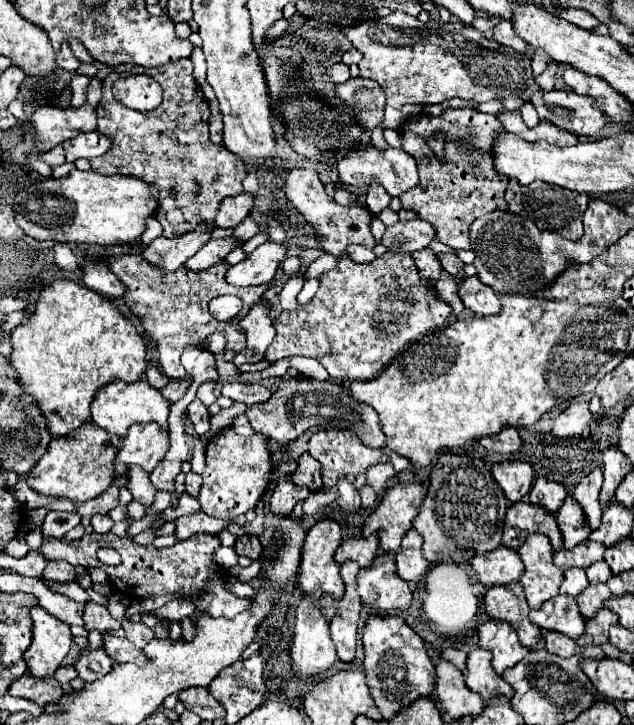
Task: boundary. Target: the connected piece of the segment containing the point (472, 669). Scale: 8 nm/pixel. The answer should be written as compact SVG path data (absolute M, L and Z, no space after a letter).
M474 647L470 651L464 677L466 677L468 689L478 693L484 703L500 695L510 699L514 693L514 689L502 677L496 677L496 673L492 673L492 655L480 647Z

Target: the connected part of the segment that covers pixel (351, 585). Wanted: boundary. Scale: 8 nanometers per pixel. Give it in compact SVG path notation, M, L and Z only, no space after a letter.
M348 561L348 565L342 565L340 577L344 579L346 593L338 605L336 617L330 621L330 635L336 645L338 657L344 663L352 663L356 657L356 635L358 635L358 621L360 621L360 597L356 593L356 575L360 569Z

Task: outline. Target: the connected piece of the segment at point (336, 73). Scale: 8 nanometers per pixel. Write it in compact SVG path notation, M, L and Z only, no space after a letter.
M344 63L330 65L330 69L328 69L328 75L330 75L330 79L332 79L334 83L346 83L346 81L350 81L350 79L352 79L352 75L350 75L350 69L348 69L348 65L344 65Z

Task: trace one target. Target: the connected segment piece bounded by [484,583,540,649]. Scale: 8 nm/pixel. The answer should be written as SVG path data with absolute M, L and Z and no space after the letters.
M520 583L496 585L488 589L484 595L484 607L490 619L512 625L526 649L532 649L540 641L540 629L528 619L530 609Z

